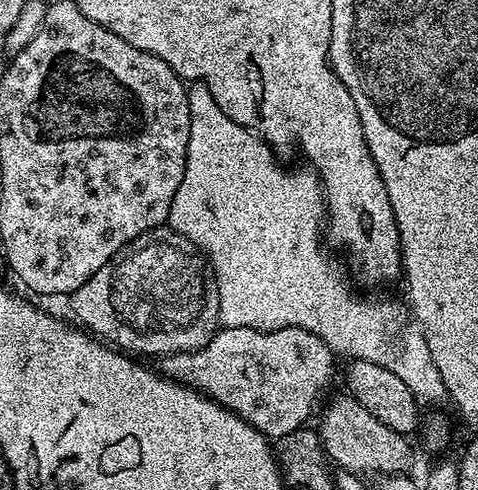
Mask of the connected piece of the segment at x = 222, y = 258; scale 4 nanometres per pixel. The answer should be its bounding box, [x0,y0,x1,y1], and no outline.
[168,81,448,402]

